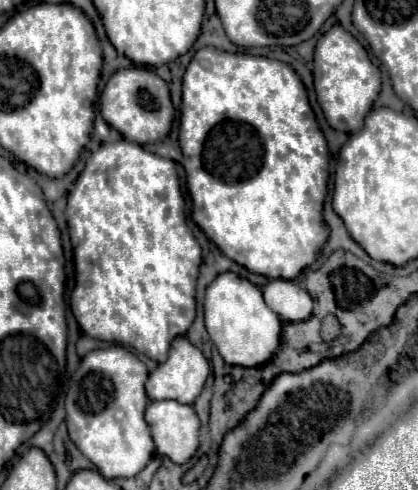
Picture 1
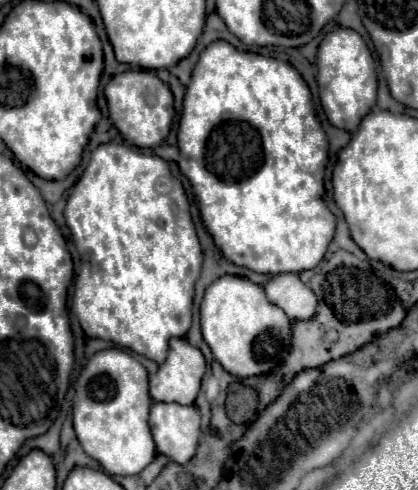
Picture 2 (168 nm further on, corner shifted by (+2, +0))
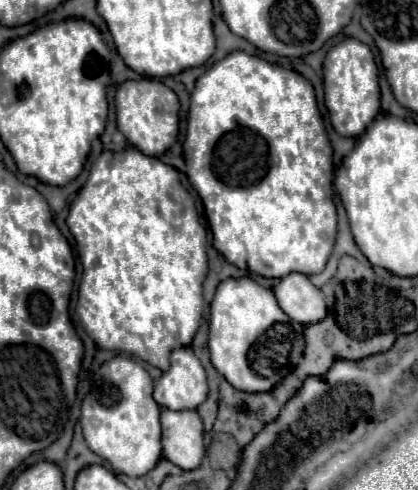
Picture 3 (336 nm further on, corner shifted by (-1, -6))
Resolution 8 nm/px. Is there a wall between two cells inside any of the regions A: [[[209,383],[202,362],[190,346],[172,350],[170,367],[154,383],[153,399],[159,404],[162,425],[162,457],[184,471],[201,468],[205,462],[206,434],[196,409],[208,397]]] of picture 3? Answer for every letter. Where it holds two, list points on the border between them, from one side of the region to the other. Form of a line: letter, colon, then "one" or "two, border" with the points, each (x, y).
A: two, border (161, 408), (178, 409), (195, 410)

